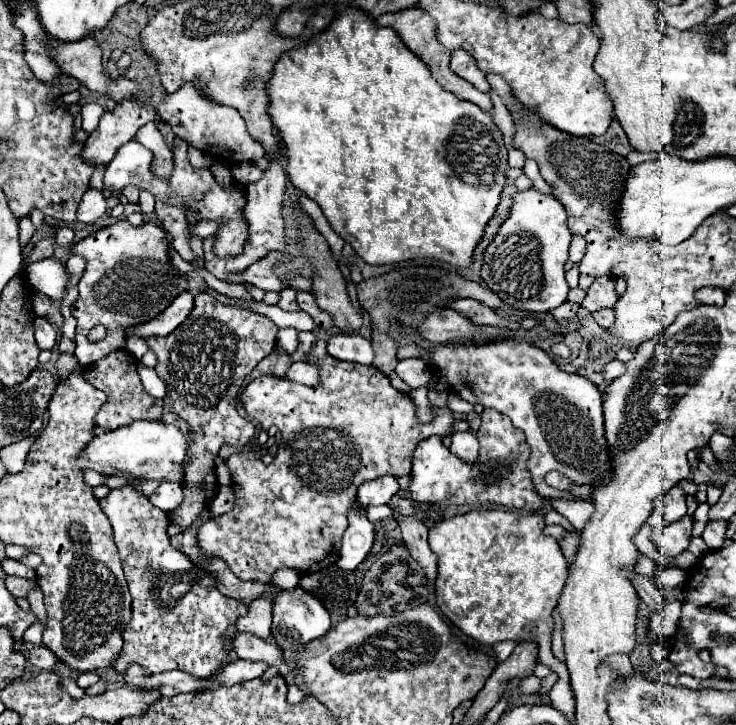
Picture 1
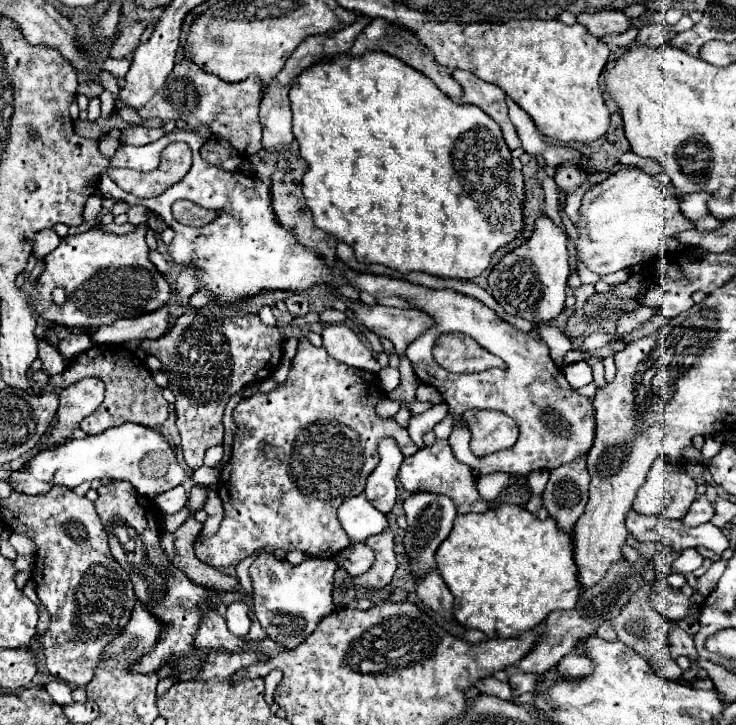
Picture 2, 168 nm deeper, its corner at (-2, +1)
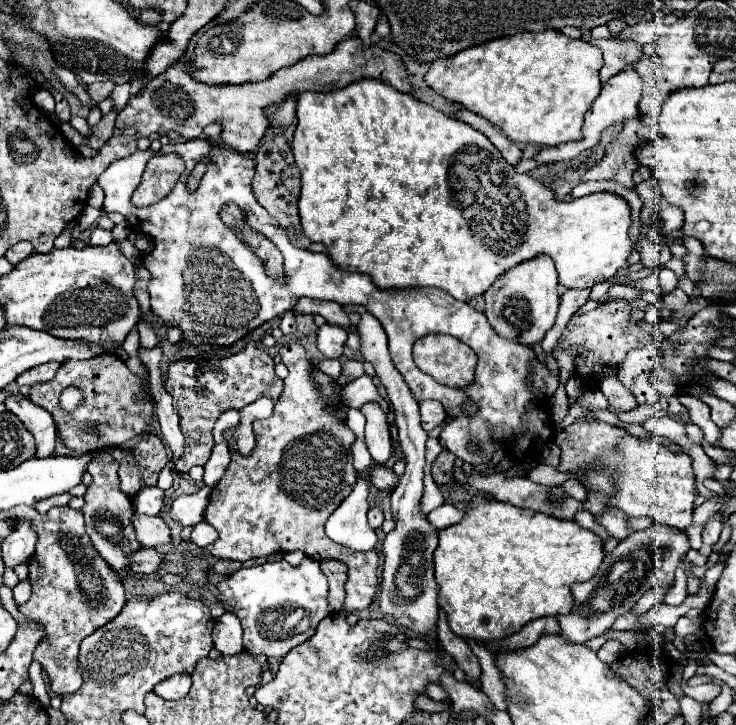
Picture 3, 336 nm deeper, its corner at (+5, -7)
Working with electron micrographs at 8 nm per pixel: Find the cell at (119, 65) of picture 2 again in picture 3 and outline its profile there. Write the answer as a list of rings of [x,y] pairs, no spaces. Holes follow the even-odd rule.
[[[101,82],[101,84],[89,84],[87,86],[87,90],[89,90],[89,94],[91,94],[91,98],[95,100],[95,102],[101,102],[101,100],[105,100],[109,94],[111,94],[111,90],[113,90],[113,82]]]

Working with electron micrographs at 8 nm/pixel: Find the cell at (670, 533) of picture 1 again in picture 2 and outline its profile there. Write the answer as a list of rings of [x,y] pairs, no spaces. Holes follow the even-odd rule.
[[[702,494],[692,502],[692,506],[690,506],[688,514],[682,518],[682,522],[684,522],[684,526],[696,526],[696,524],[708,522],[712,516],[714,516],[714,504],[706,498],[706,494]]]

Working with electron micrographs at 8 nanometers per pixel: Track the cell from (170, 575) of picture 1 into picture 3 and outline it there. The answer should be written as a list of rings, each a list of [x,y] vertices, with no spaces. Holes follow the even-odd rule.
[[[109,454],[99,456],[97,460],[93,460],[93,464],[89,464],[87,470],[93,476],[93,482],[85,492],[83,514],[85,514],[85,530],[87,530],[93,546],[105,558],[109,568],[115,570],[117,574],[121,574],[121,572],[129,570],[129,556],[141,548],[141,542],[137,540],[135,526],[131,520],[133,518],[131,500],[125,498],[125,494],[119,488],[117,468],[119,468],[117,462]]]

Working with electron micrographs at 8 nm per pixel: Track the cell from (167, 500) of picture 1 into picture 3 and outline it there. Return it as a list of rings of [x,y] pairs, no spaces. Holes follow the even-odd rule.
[[[203,486],[197,494],[191,496],[179,496],[177,500],[173,500],[169,516],[179,522],[181,526],[195,526],[197,522],[203,520],[203,512],[207,508],[207,496],[211,494],[209,486]]]

